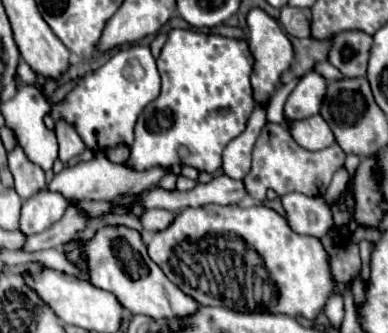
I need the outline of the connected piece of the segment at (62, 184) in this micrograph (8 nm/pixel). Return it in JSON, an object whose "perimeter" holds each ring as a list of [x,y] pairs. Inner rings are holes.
{"perimeter":[[[98,153],[92,161],[78,163],[76,167],[64,167],[62,173],[54,175],[54,179],[48,185],[48,189],[62,193],[66,199],[102,199],[102,201],[114,201],[116,197],[122,197],[126,193],[140,193],[140,191],[152,187],[166,173],[168,173],[168,169],[162,169],[162,167],[154,167],[152,171],[132,171],[132,169],[128,169],[124,165],[110,163],[102,153]]]}

